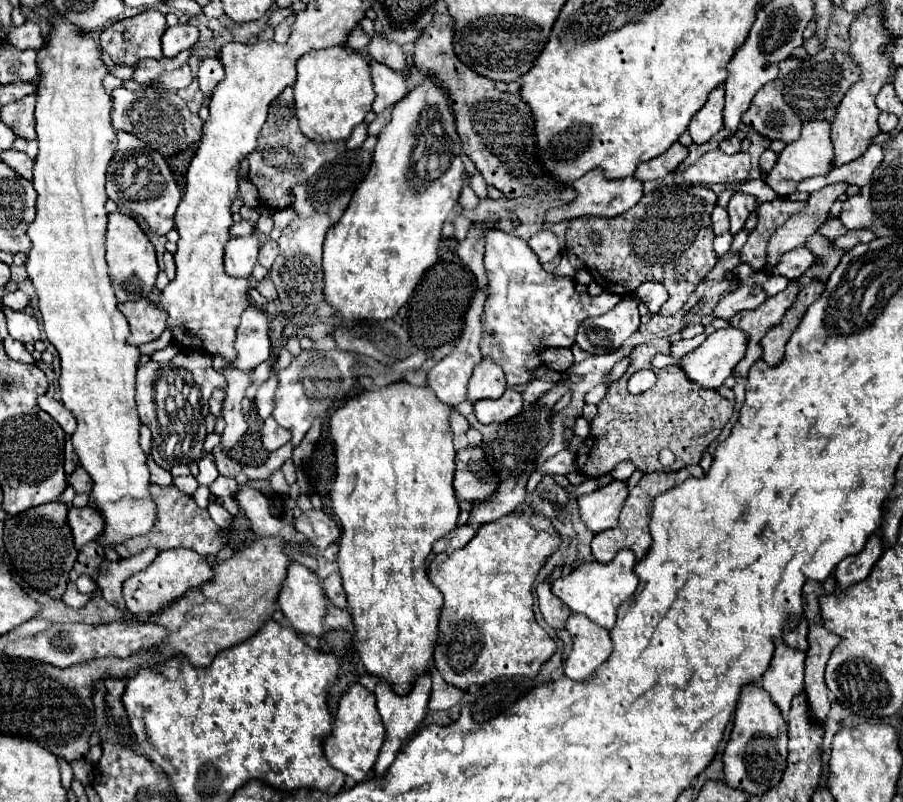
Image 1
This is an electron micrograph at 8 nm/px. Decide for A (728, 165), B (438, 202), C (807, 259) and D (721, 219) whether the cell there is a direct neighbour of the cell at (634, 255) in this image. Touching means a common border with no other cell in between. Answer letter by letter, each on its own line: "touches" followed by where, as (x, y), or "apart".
A: touches (690, 183)
B: apart
C: apart
D: touches (711, 221)

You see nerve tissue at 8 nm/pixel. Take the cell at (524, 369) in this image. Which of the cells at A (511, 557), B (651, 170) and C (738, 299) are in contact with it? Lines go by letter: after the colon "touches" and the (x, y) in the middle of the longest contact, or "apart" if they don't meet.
A: apart
B: apart
C: apart

